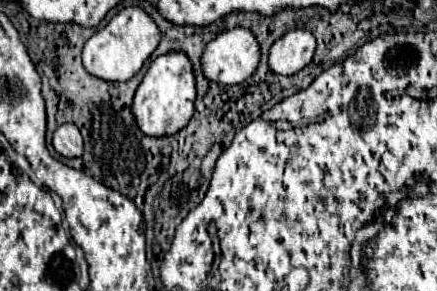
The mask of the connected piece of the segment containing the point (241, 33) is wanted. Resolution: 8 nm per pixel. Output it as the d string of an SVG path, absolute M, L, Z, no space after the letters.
M234 27L216 35L202 53L202 73L218 85L238 85L252 77L260 61L254 35L244 27Z

